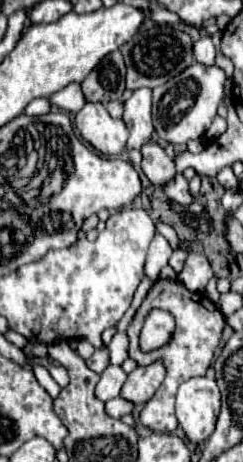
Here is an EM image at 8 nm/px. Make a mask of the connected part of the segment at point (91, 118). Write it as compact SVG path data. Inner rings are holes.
M86 103L76 113L76 127L84 141L104 155L122 155L126 151L128 129L122 119L112 119L102 103Z

